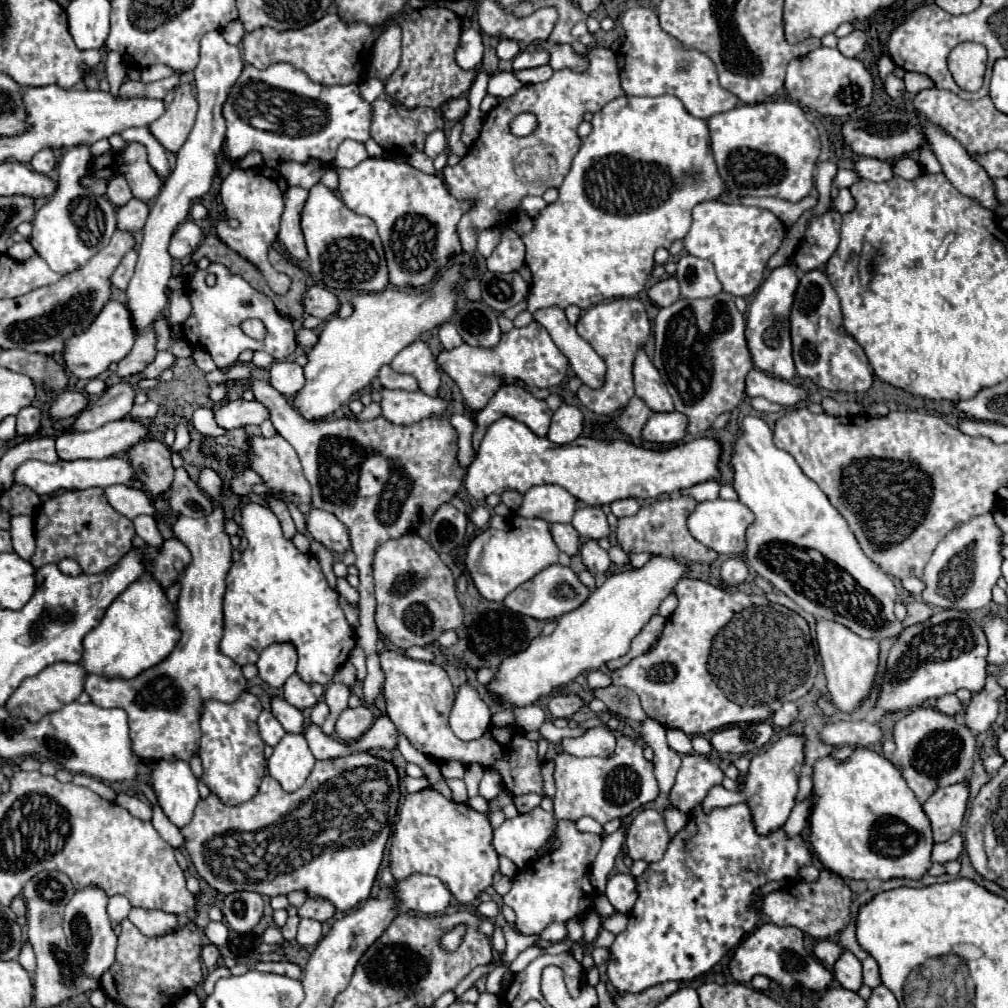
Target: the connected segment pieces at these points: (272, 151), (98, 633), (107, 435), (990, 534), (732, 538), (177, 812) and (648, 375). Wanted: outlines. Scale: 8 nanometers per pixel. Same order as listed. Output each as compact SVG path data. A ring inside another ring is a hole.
M244 63L244 71L230 89L230 95L222 107L222 115L226 119L226 137L222 149L216 155L218 165L222 161L238 161L252 151L262 153L264 161L274 159L274 161L308 163L316 159L322 165L330 165L342 141L352 139L358 143L366 143L370 139L372 103L362 99L356 83L326 87L310 81L304 71L290 67L290 63L274 63L266 69L256 69L250 67L250 63Z
M142 577L134 581L106 609L106 615L102 617L100 625L84 637L84 669L96 675L132 679L144 669L158 665L170 655L170 651L180 639L174 615L176 607L168 601L162 585L156 579Z
M126 417L106 423L94 431L72 431L56 437L56 453L62 461L106 459L124 453L146 435L146 427Z
M992 513L976 515L966 523L958 523L958 527L954 527L954 531L950 531L934 549L924 569L924 603L960 611L974 611L986 607L992 601L992 587L1002 577L1002 535L1004 533L996 525Z
M700 501L696 503L694 511L688 515L688 529L694 539L698 539L702 545L714 549L720 555L738 555L746 549L746 527L754 521L752 511L742 505L740 501Z
M158 761L152 769L152 785L164 815L176 827L190 823L194 807L200 801L198 779L190 771L190 765L182 761Z
M640 349L640 353L636 355L634 387L636 387L636 397L640 397L652 413L674 411L672 397L666 391L666 385L662 383L662 377L658 375L656 367L652 365L652 361L648 359L644 349Z

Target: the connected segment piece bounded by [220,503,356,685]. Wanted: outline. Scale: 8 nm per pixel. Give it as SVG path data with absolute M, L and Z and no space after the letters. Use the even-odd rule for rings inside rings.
M248 503L242 507L242 531L248 539L248 549L242 553L242 559L230 567L226 579L228 589L224 595L224 637L220 651L238 665L246 665L256 663L258 655L272 643L292 643L298 653L298 677L306 683L328 685L334 671L348 661L350 651L356 645L354 629L338 603L340 593L328 585L314 555L300 553L292 541L284 539L276 515L266 505Z

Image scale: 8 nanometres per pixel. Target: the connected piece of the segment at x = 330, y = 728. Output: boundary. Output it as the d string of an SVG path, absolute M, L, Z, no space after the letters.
M330 683L330 685L326 687L324 701L326 701L326 705L330 707L330 715L328 715L328 719L324 721L324 725L320 727L322 733L334 735L334 723L336 723L338 715L348 707L348 697L350 697L350 693L352 693L352 691L350 691L346 685L342 685L342 683Z

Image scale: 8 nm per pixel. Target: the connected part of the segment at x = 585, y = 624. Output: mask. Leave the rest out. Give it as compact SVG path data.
M650 557L642 569L630 569L610 575L602 587L590 593L586 603L562 615L552 635L536 637L530 647L502 661L496 681L488 685L488 693L502 701L524 707L536 703L542 695L574 681L582 671L600 669L604 663L628 653L632 639L642 631L660 603L674 591L676 583L688 573L688 565L670 557Z

